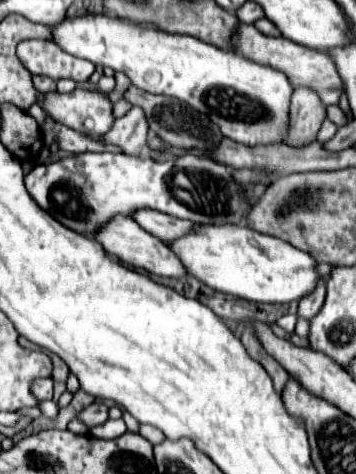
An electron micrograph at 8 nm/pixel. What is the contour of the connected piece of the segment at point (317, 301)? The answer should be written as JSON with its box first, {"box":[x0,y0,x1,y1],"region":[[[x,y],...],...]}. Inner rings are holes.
{"box":[298,282,326,320],"region":[[[320,282],[320,290],[316,290],[316,294],[310,294],[308,298],[304,298],[304,302],[300,302],[298,316],[312,320],[324,306],[324,296],[326,296],[326,288],[324,288],[324,282]]]}

